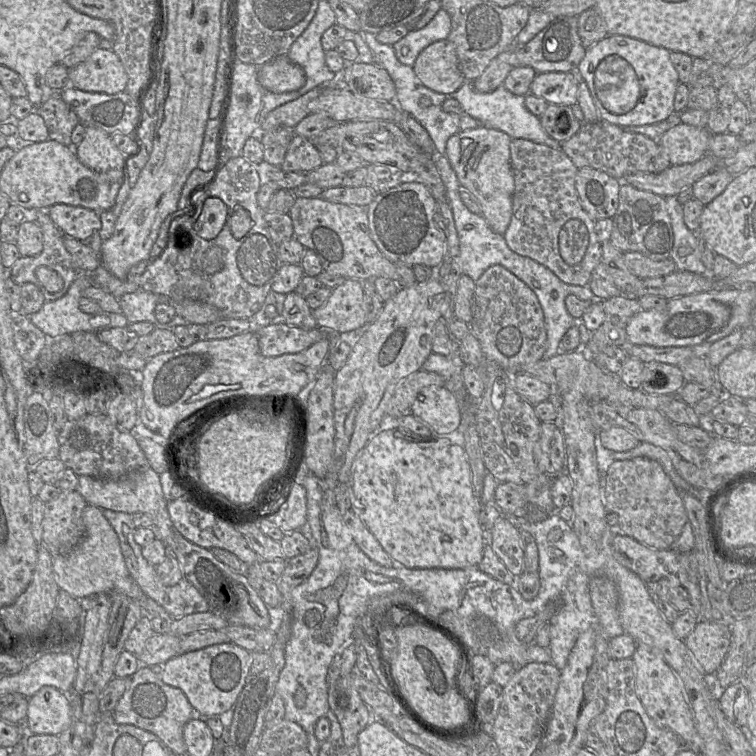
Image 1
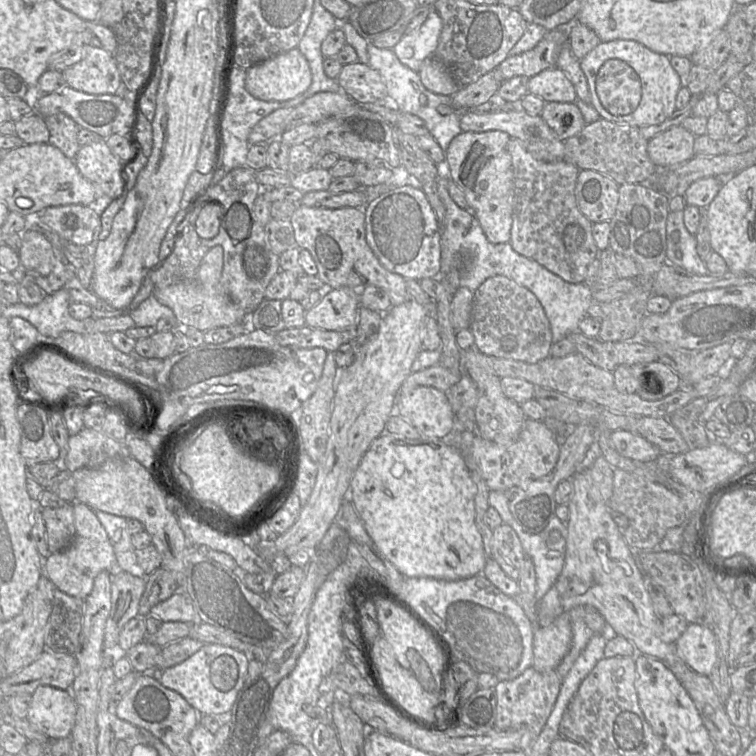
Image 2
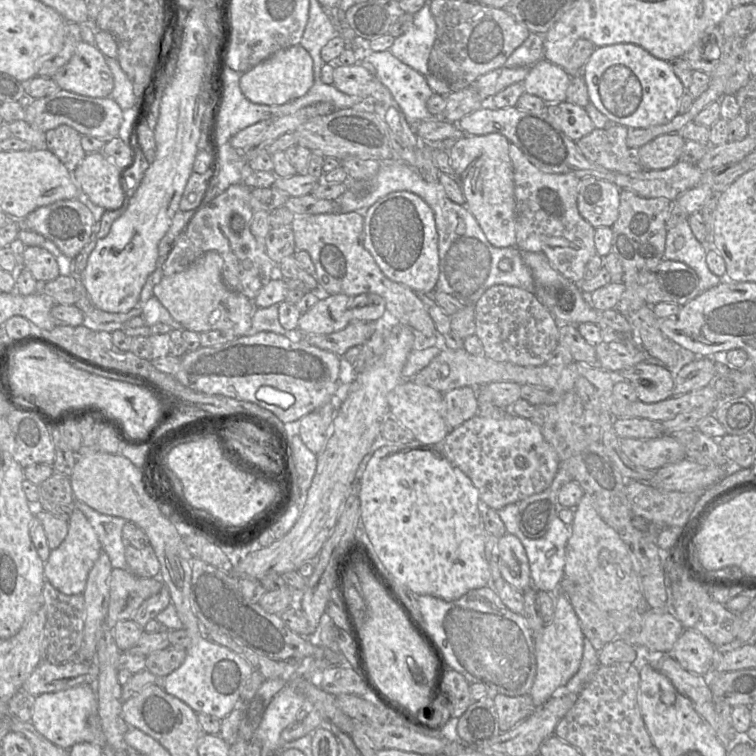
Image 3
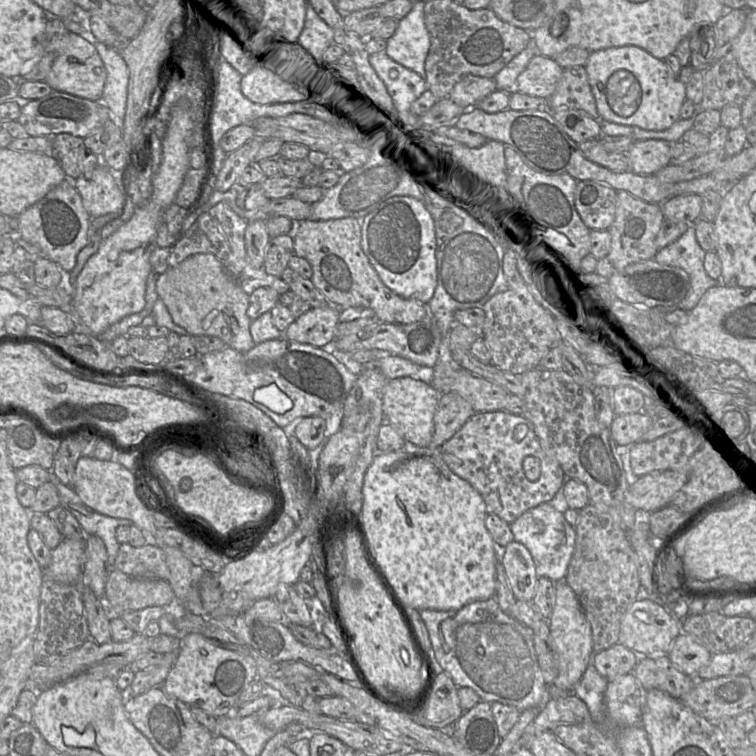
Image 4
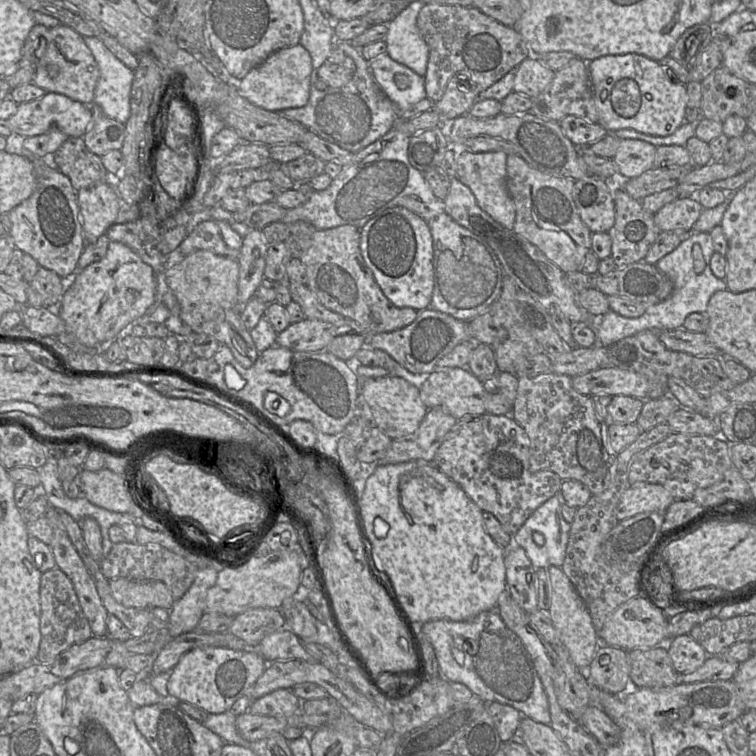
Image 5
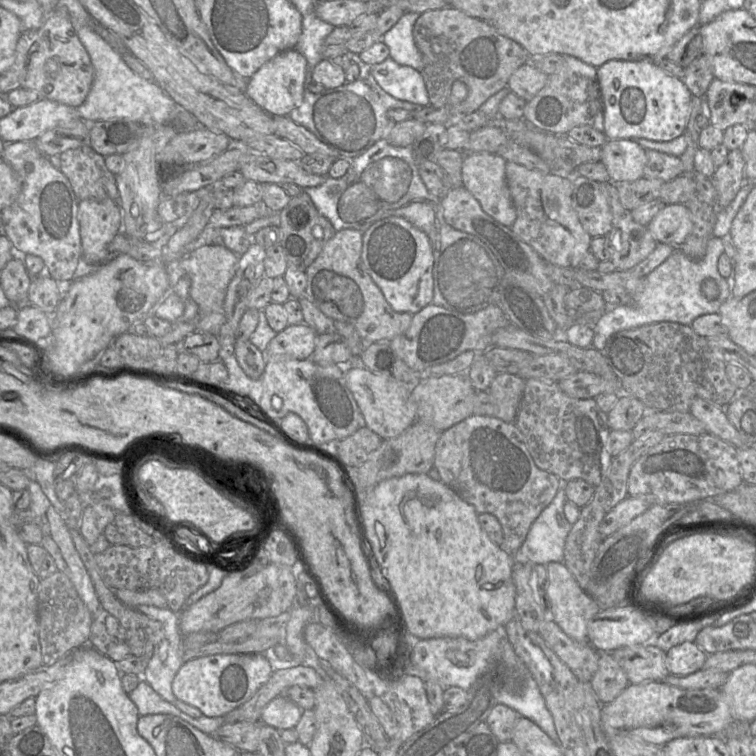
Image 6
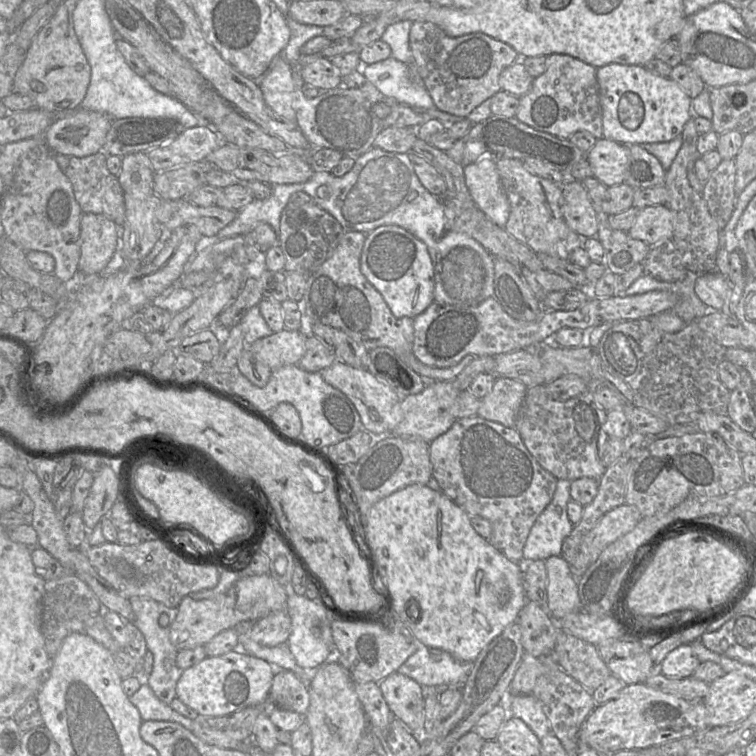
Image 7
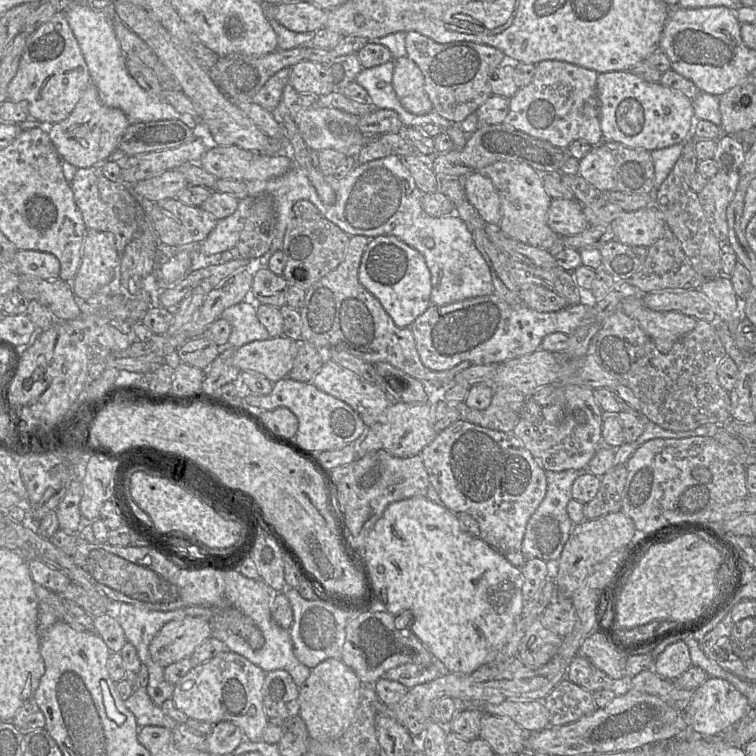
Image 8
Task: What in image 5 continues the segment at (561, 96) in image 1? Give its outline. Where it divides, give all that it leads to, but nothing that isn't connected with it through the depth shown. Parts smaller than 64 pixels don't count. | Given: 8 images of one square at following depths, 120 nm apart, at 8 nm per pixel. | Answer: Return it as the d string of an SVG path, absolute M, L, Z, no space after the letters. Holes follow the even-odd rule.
M528 57L516 67L513 91L535 98L549 87L555 72L544 66L538 58Z

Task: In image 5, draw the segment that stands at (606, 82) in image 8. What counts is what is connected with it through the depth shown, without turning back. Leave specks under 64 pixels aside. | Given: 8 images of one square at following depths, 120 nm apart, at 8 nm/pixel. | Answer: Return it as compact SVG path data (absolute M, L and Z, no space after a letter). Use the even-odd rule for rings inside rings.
M631 53L602 56L587 63L598 123L609 133L633 129L651 136L666 137L685 122L688 108L686 85L671 80L659 62Z

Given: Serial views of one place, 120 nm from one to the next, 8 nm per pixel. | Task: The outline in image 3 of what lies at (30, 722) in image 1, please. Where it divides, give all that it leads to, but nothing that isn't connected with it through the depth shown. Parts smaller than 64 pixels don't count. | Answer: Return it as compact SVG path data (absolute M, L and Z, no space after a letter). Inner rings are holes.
M90 684L36 696L30 722L46 739L66 750L83 742L96 744L101 748L106 743L98 714L96 692Z

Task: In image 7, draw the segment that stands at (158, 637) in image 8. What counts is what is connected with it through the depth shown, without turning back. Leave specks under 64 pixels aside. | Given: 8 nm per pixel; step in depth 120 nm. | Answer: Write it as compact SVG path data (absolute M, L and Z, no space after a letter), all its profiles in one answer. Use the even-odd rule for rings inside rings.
M268 573L262 575L245 576L235 582L225 593L212 598L193 600L190 596L185 596L178 605L178 613L170 625L170 642L178 651L193 649L204 646L218 633L234 628L237 625L251 625L258 619L272 613L273 611L284 610L287 600L287 589L273 579Z

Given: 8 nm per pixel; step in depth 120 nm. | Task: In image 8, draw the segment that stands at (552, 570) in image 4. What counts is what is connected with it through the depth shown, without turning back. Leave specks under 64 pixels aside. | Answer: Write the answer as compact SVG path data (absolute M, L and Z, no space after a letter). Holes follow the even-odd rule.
M569 469L561 472L545 471L547 480L546 495L529 518L522 541L522 554L525 560L539 558L545 562L557 561L568 541L574 524L567 513L567 504L572 499L571 487L575 479L585 470Z

